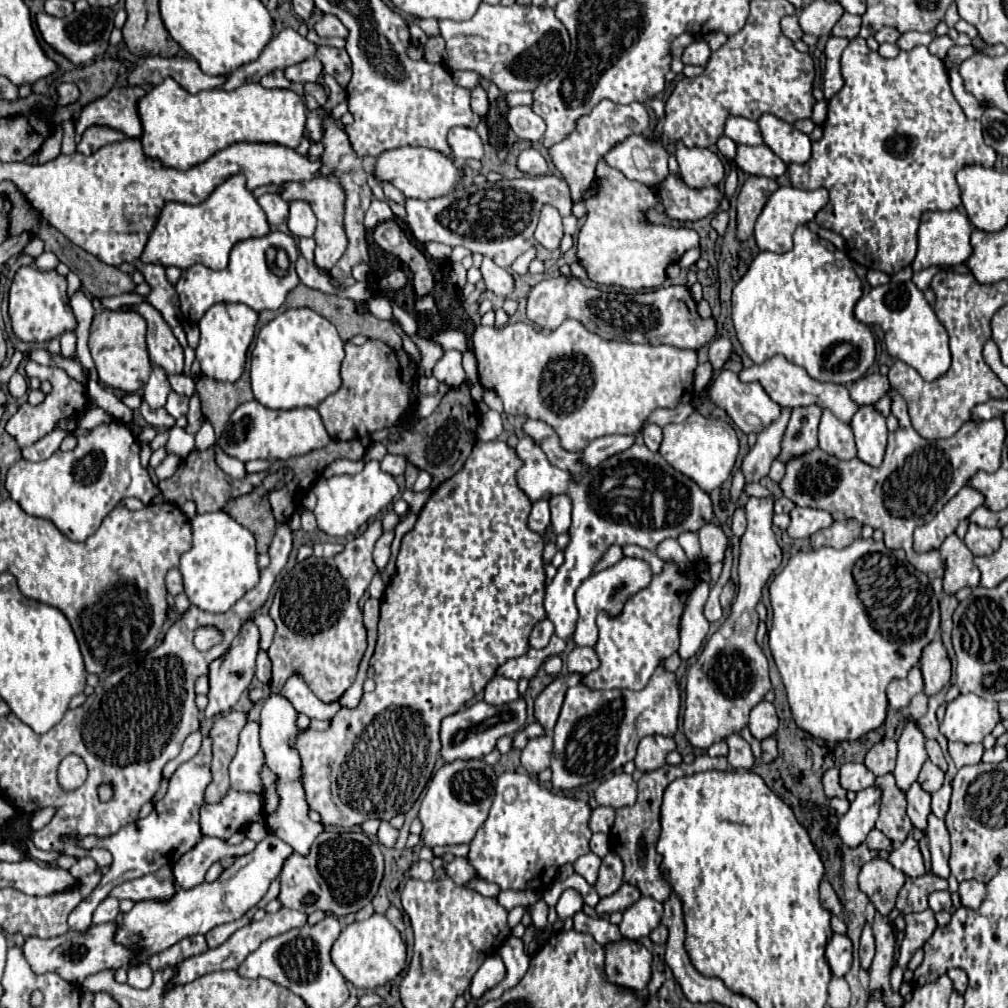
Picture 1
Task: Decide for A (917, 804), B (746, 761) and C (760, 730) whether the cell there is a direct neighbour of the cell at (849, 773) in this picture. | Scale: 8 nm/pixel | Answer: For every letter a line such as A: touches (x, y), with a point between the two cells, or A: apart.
A: apart
B: apart
C: apart

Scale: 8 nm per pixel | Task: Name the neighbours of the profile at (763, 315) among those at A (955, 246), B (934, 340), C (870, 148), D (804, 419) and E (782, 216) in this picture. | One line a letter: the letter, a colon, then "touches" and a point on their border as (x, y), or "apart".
A: apart
B: touches (856, 317)
C: touches (850, 257)
D: apart
E: touches (787, 250)

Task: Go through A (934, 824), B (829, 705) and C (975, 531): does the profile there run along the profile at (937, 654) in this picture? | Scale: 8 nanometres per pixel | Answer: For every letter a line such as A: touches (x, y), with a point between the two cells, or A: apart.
A: apart
B: touches (925, 647)
C: apart

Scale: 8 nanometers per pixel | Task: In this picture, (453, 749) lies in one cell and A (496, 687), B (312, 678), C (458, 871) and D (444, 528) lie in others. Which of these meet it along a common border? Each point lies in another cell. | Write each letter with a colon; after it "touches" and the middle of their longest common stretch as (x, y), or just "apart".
A: touches (495, 704)
B: apart
C: apart
D: touches (447, 716)

